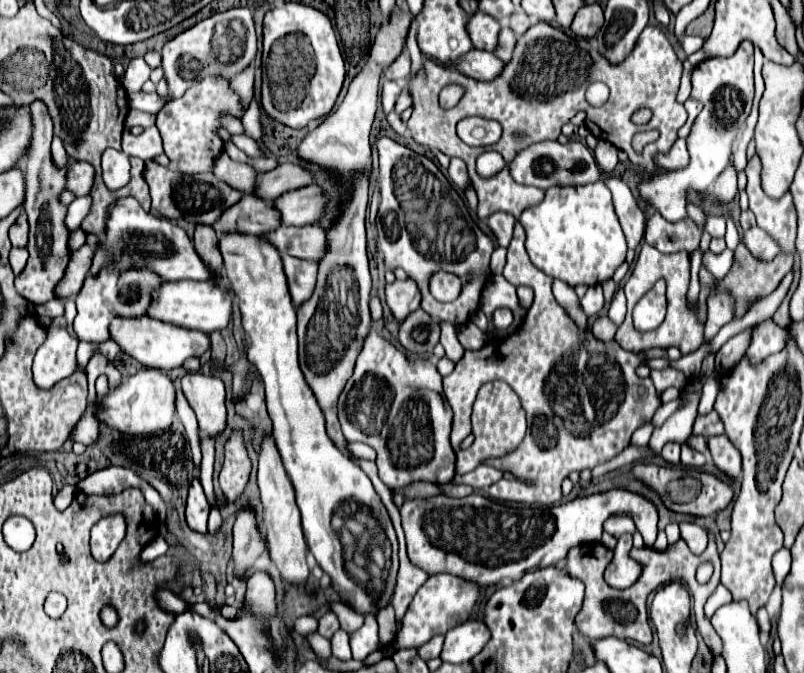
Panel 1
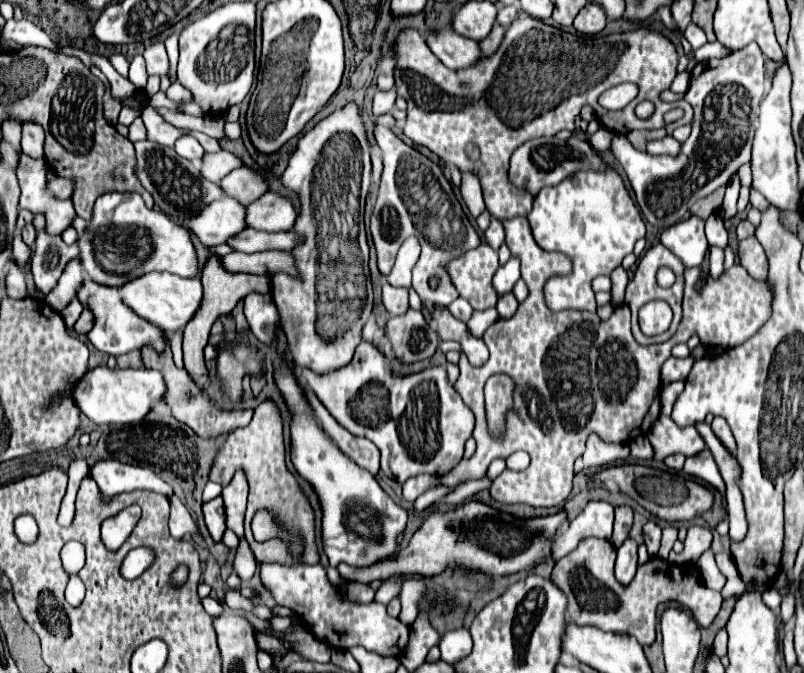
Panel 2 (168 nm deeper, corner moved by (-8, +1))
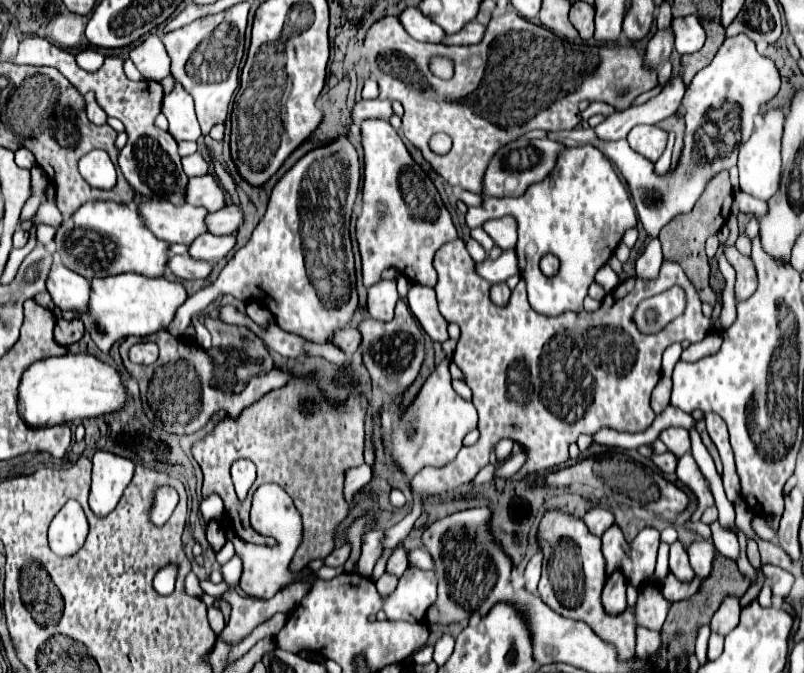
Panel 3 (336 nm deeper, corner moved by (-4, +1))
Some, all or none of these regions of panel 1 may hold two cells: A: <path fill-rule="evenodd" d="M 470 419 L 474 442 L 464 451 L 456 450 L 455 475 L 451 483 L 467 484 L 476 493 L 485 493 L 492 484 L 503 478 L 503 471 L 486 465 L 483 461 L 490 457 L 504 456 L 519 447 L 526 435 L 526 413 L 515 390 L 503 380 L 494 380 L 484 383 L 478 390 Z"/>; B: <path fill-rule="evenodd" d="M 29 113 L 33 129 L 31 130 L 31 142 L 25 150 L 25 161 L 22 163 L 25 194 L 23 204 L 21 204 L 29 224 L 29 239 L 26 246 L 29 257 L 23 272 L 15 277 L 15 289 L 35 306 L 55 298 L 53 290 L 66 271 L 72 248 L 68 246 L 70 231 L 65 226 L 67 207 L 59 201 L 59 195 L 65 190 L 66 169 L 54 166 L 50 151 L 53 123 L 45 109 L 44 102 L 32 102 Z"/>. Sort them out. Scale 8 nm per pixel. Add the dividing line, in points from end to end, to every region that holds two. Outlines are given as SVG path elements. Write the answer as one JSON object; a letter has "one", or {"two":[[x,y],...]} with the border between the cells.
{"A":{"two":[[482,463],[466,473],[455,474]]},"B":"one"}

